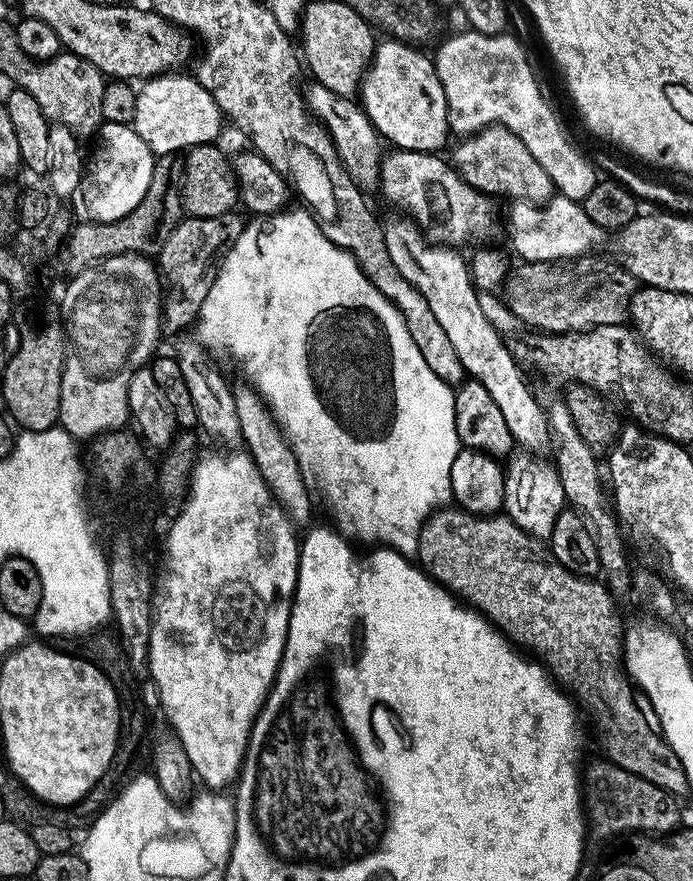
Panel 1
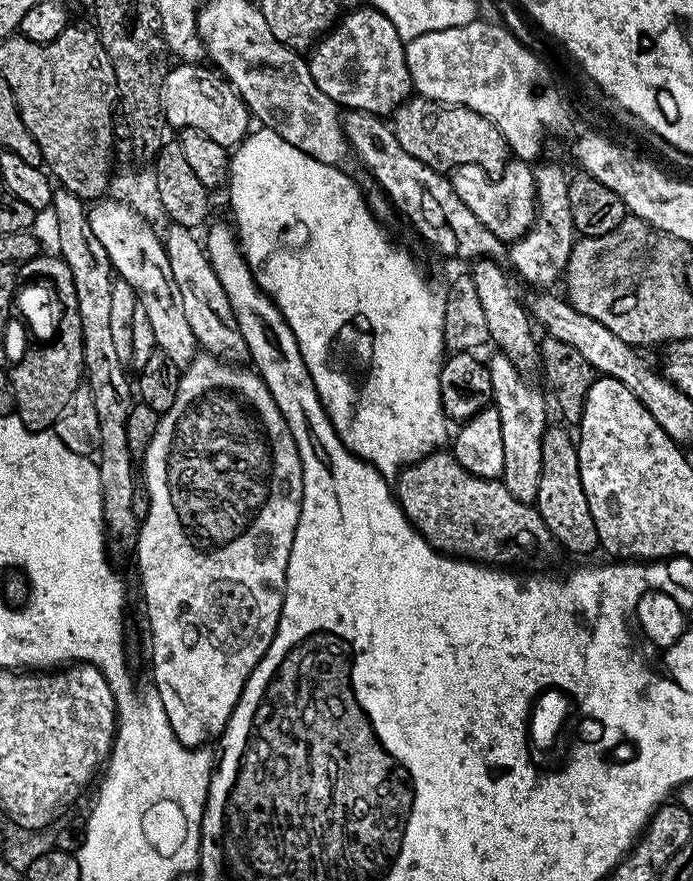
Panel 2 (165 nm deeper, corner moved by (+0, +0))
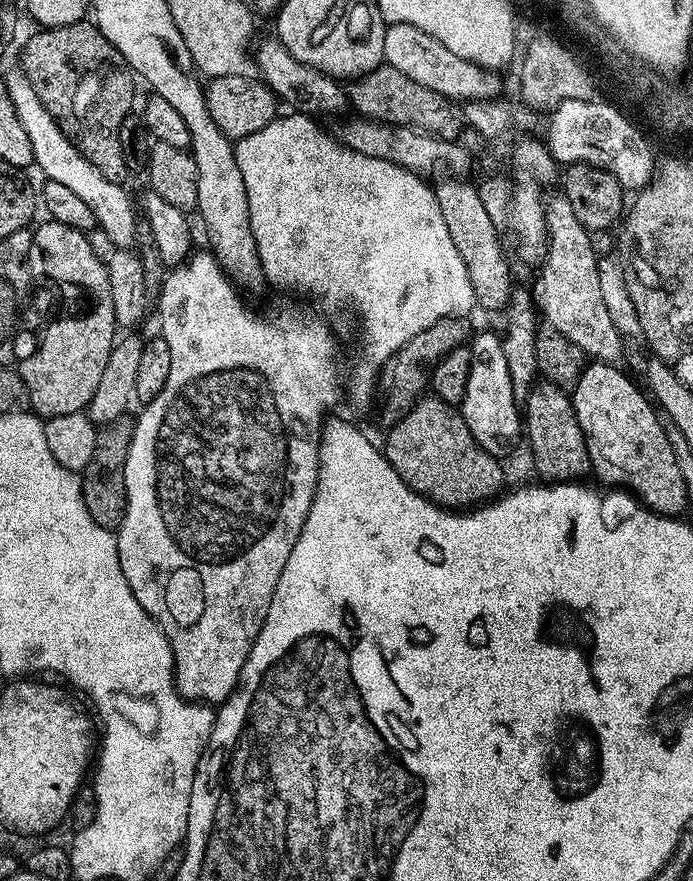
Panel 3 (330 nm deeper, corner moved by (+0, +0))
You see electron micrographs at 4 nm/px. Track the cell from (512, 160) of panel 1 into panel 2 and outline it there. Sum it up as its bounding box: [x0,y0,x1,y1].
[390,94,510,170]

